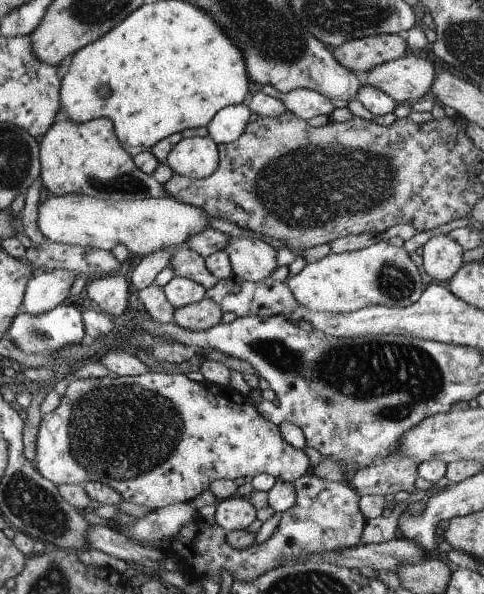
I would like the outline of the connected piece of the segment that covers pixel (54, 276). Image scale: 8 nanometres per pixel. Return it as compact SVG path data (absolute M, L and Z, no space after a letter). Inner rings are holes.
M64 269L34 274L26 282L20 311L38 315L69 301L70 289L77 276Z

